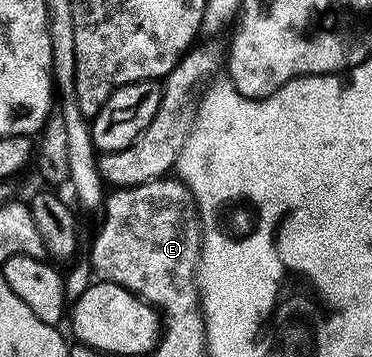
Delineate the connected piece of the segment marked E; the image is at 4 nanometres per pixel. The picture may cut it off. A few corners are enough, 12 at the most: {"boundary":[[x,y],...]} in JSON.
{"boundary":[[179,178],[107,197],[90,258],[160,309],[207,337],[206,228]]}

